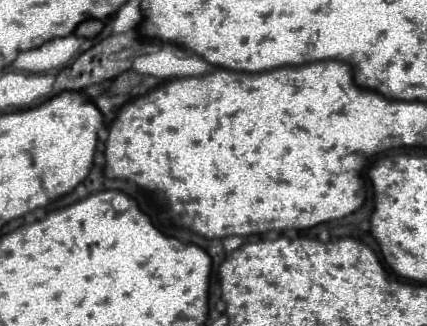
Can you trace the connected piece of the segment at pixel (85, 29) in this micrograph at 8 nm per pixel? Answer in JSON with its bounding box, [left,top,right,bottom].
[73,19,103,37]

